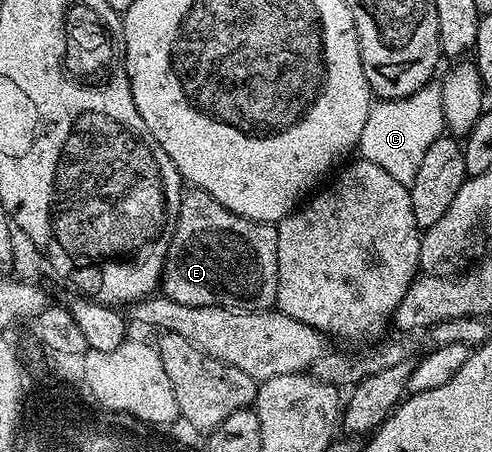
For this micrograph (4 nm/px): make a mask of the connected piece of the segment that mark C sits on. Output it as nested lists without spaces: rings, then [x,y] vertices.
[[[430,82],[407,98],[370,103],[361,135],[359,156],[387,170],[395,182],[408,186],[415,182],[415,174],[419,174],[419,166],[431,142],[435,142],[435,138],[439,138],[445,131],[441,86],[440,83]]]

